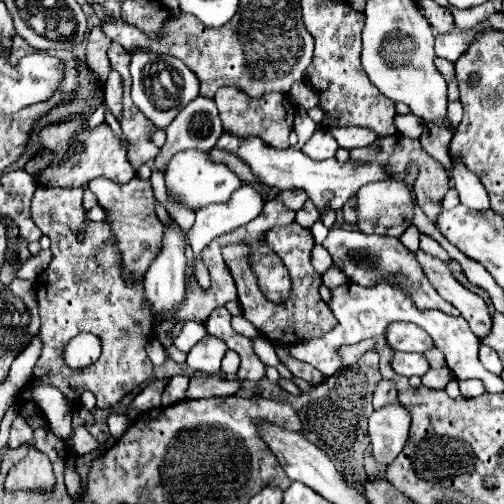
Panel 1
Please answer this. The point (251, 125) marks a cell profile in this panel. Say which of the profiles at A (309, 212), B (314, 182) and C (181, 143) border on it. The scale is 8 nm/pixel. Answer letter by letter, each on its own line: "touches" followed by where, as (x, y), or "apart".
A: apart
B: touches (257, 136)
C: touches (218, 114)

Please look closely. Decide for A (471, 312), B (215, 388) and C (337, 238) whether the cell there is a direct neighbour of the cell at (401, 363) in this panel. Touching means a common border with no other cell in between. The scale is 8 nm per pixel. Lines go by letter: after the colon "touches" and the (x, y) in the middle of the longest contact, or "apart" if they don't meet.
A: apart
B: apart
C: apart

